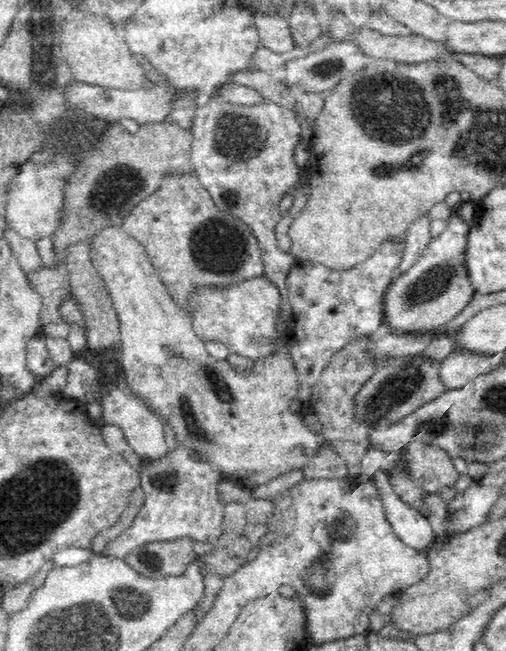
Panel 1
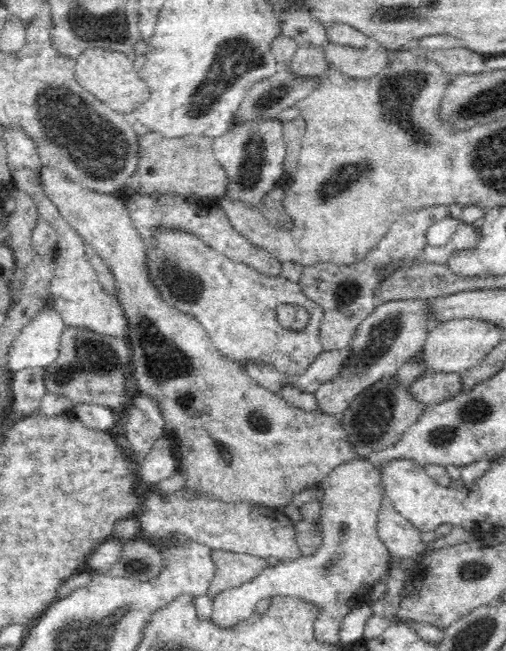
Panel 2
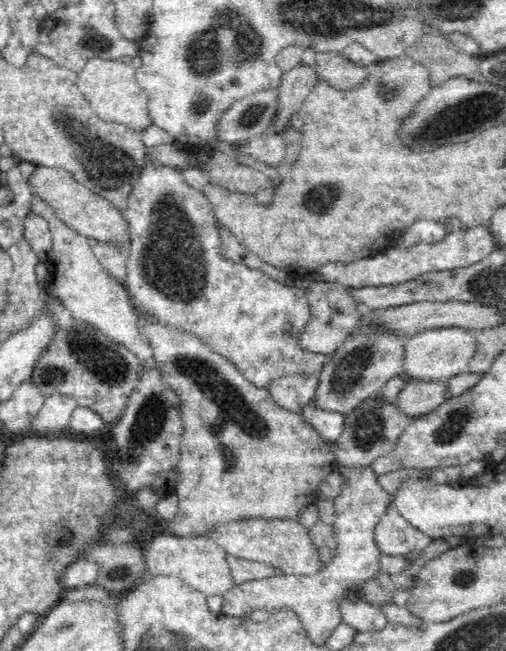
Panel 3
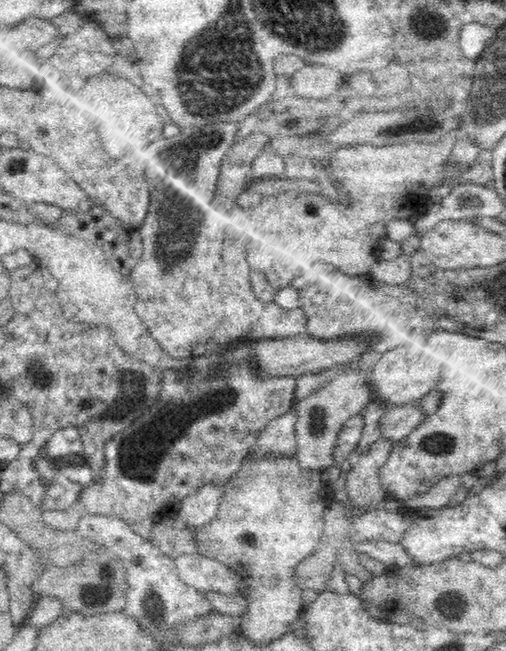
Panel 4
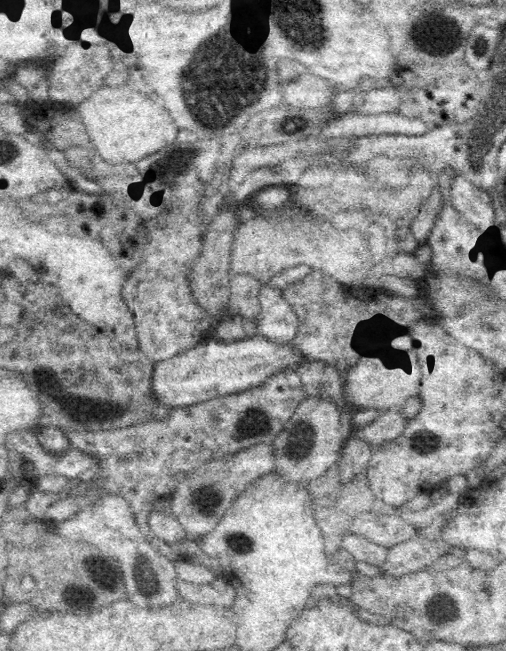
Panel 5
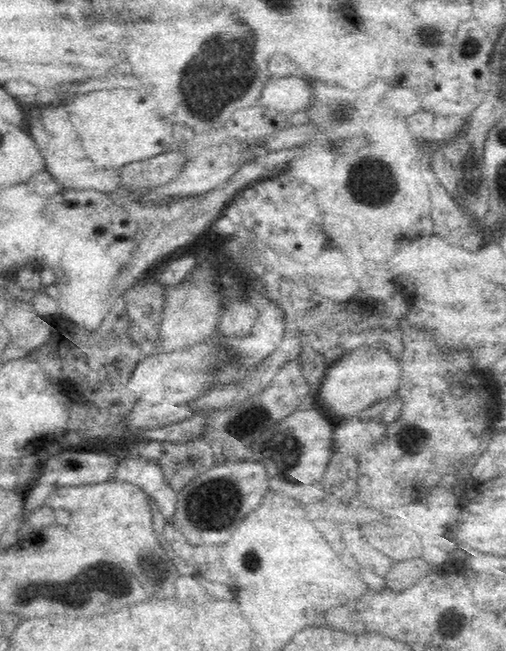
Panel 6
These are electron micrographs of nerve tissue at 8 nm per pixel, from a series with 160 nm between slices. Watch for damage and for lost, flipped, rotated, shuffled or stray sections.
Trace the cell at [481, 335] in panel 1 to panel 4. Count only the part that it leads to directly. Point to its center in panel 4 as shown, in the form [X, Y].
[404, 375]

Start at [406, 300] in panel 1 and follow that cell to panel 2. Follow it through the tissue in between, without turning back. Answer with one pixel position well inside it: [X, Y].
[395, 332]

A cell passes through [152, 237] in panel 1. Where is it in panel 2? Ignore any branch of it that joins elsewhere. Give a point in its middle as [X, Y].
[202, 216]

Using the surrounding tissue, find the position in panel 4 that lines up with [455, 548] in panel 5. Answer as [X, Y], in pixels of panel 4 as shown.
[460, 551]

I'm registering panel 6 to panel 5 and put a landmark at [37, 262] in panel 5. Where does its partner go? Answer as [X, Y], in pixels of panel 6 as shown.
[28, 257]

